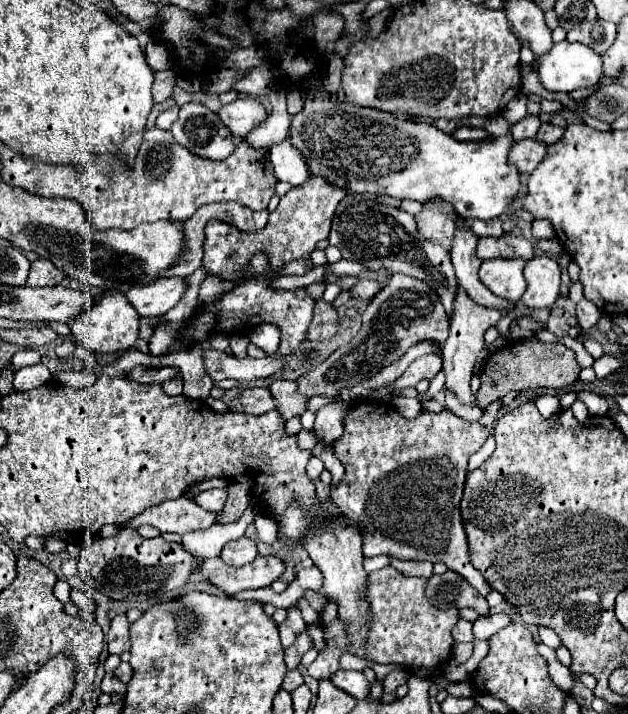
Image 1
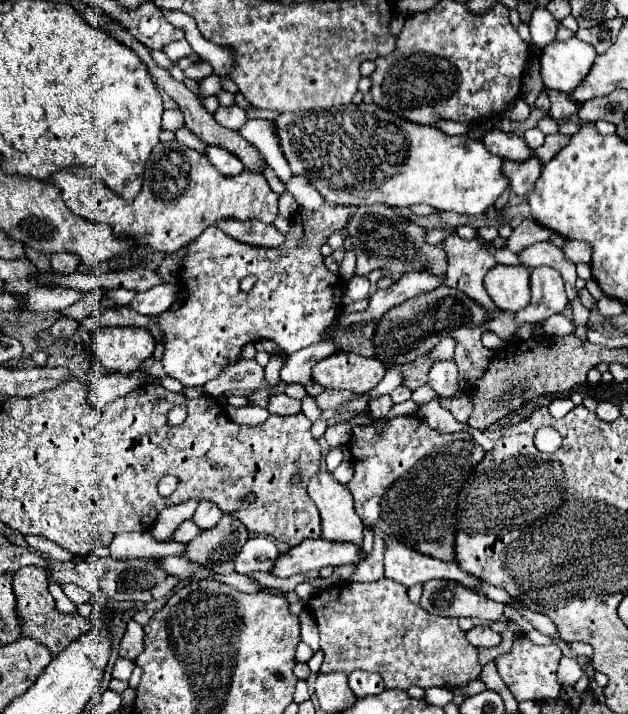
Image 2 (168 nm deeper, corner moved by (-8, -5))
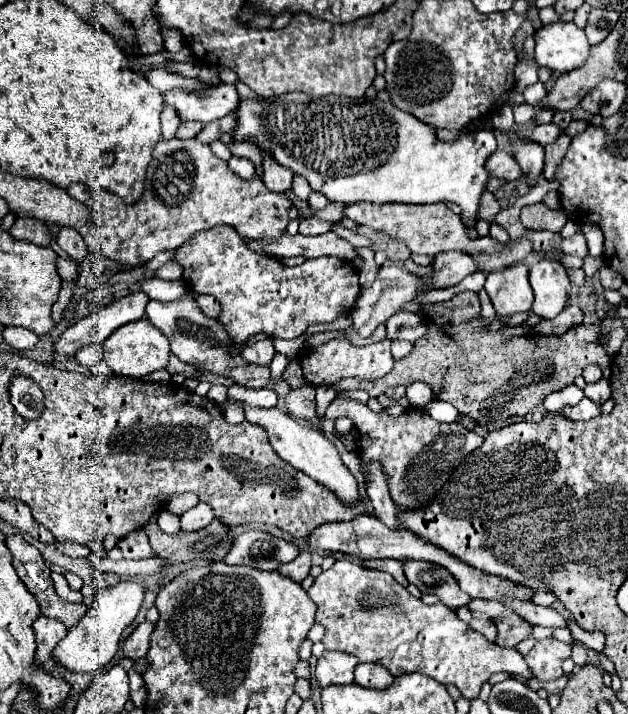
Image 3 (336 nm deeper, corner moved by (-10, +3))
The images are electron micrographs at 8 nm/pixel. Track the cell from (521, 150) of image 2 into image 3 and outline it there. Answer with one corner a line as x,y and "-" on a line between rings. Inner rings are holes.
510,134
512,138
512,152
514,158
518,160
524,178
530,186
536,184
536,180
542,176
542,168
544,168
544,148
534,144
534,142
524,142
524,140
514,140
514,134

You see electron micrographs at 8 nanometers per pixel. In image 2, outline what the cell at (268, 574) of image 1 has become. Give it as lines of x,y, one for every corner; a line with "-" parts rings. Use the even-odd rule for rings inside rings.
322,538
304,540
300,546
290,548
272,566
272,576
290,578
294,574
312,574
324,566
356,564
362,560
362,552
354,544
326,542

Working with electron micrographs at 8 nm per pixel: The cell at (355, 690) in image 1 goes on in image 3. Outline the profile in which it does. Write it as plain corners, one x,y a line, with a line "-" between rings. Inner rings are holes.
358,664
354,670
354,682
364,688
384,690
392,684
392,680
394,678
390,676
390,672
378,664

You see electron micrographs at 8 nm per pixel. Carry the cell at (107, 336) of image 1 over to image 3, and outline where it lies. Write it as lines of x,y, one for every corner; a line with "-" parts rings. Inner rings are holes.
134,320
130,324
124,324
122,328
114,330
108,340
104,342
104,360
118,376
126,378
142,378
146,374
152,374
156,370
164,370
168,366
170,358
170,344
154,324
148,320

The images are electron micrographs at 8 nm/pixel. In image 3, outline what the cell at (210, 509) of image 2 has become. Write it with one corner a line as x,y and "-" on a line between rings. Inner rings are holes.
200,502
198,506
190,508
188,512
184,512
184,514
180,516
182,530
186,530
186,532
202,530
202,528
206,528
212,520
214,520
214,512
212,512
212,508
210,508
208,504
204,504
204,502

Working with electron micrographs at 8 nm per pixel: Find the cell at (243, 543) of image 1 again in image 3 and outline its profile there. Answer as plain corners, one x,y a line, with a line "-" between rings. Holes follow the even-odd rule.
246,530
234,538
230,552
226,554
226,564
244,564
258,570
276,570
278,566
294,560
300,548
292,542
276,538
268,532

